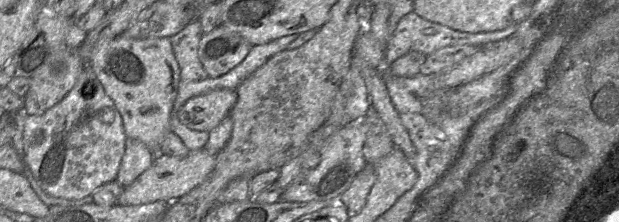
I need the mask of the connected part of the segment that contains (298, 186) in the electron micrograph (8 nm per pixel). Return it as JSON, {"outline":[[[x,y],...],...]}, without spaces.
{"outline":[[[360,117],[338,129],[323,144],[318,165],[306,171],[301,167],[294,182],[283,192],[282,199],[287,202],[326,201],[340,197],[355,176],[366,166],[363,153],[365,142],[364,117]]]}

